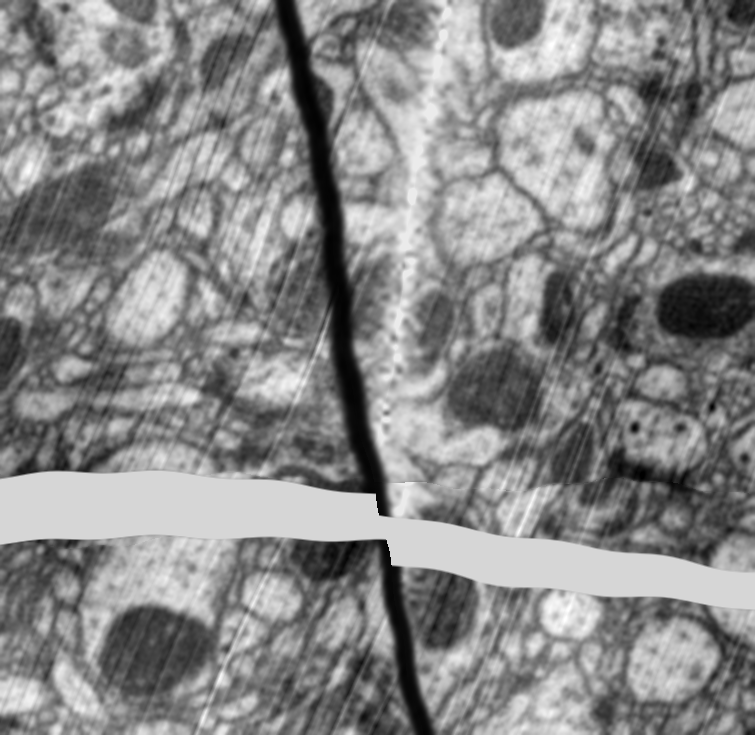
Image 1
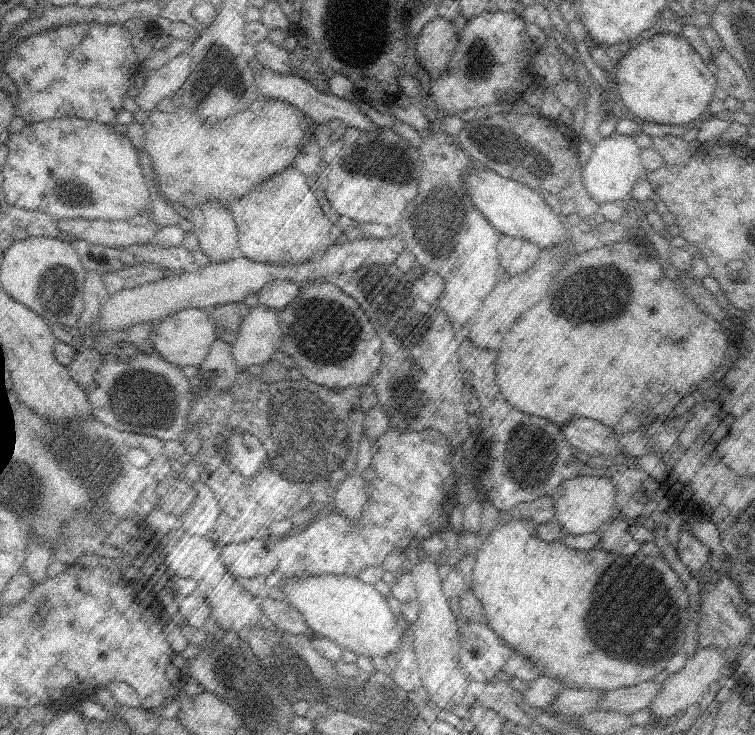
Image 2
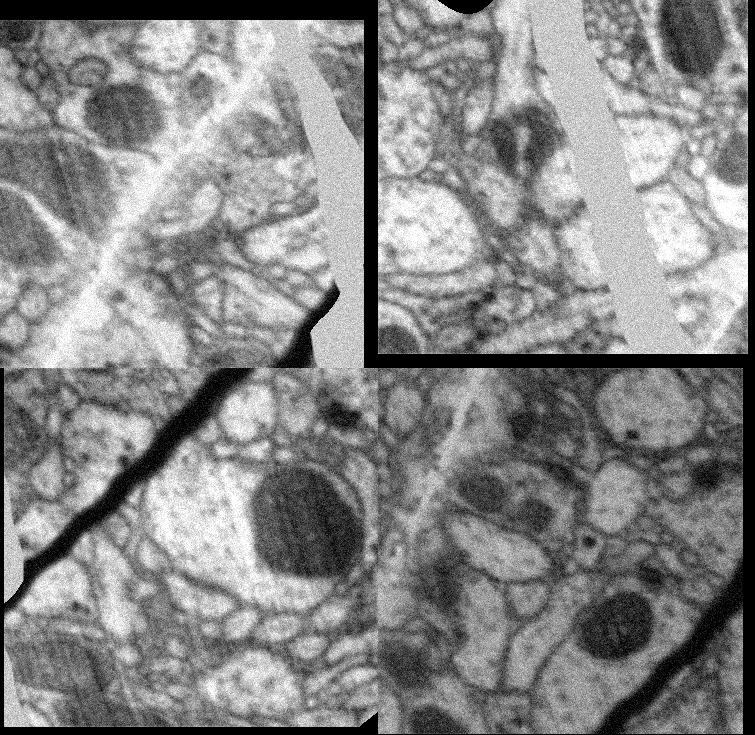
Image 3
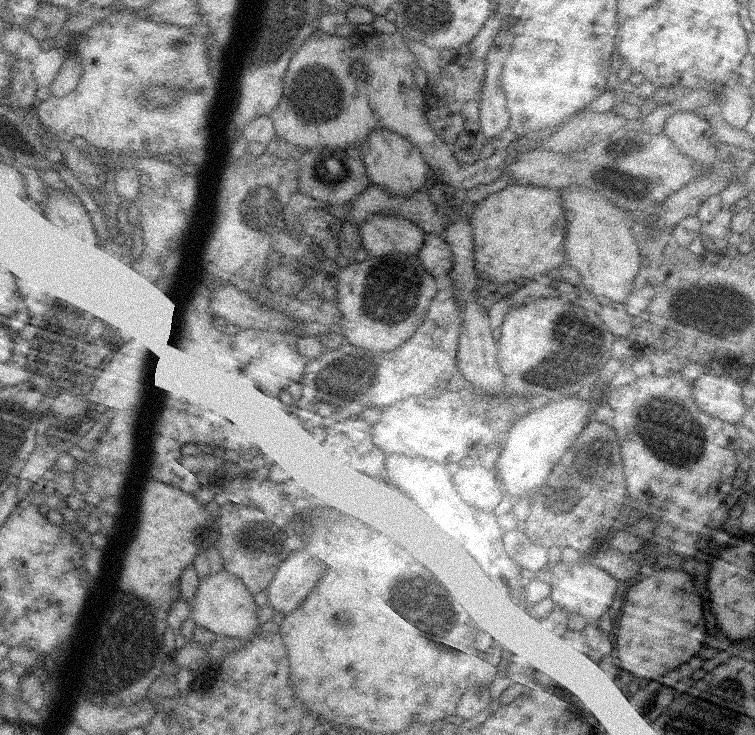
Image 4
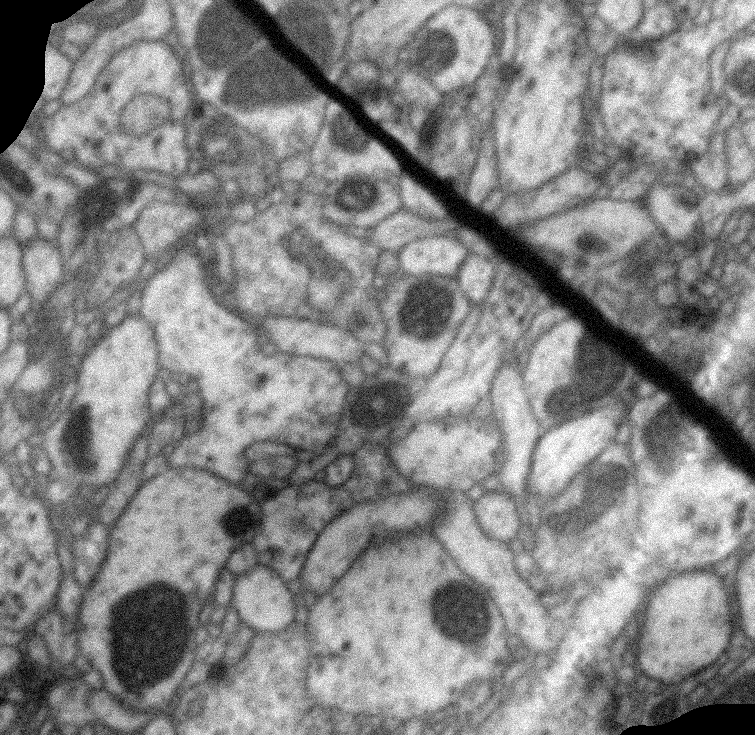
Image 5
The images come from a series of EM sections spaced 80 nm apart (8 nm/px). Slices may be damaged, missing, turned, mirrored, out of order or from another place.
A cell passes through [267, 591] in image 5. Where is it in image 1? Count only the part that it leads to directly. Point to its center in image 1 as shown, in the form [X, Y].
[272, 595]

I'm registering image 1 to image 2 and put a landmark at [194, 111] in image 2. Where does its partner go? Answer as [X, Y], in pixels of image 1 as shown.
[604, 144]

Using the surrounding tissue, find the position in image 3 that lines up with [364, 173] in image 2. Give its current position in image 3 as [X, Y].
[733, 176]

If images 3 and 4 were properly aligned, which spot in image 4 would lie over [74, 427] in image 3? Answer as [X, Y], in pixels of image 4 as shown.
[274, 344]

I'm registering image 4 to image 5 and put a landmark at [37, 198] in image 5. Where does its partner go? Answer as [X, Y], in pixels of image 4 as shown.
[54, 175]

